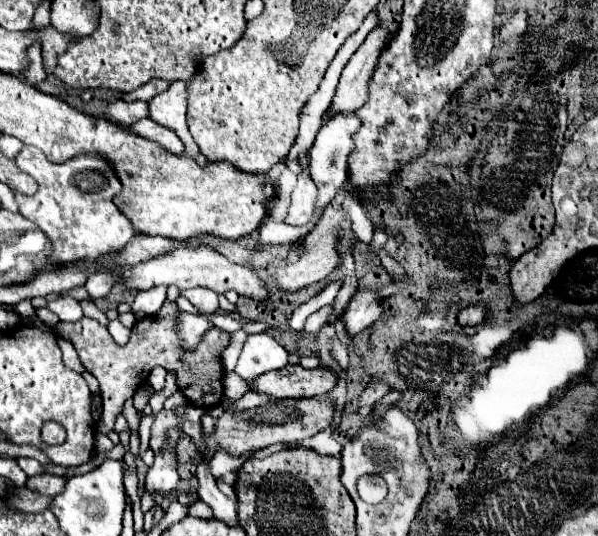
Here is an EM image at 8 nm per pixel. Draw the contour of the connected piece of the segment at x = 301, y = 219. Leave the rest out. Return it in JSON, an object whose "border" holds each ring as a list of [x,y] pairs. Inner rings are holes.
{"border":[[[305,153],[299,155],[299,163],[303,167],[303,173],[297,177],[297,185],[291,193],[291,207],[289,213],[285,217],[285,223],[289,225],[305,225],[313,219],[315,213],[315,199],[317,199],[317,191],[315,191],[315,183],[311,183],[309,179],[309,171],[307,171],[307,157]]]}

